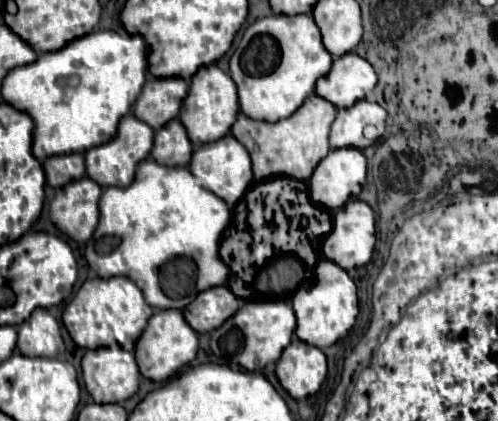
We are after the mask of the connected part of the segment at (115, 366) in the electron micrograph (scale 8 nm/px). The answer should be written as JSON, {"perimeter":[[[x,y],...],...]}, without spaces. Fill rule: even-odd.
{"perimeter":[[[96,349],[86,351],[82,359],[82,377],[86,391],[96,403],[122,403],[138,391],[140,371],[134,361],[134,355],[124,349]]]}

